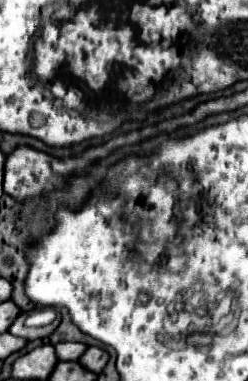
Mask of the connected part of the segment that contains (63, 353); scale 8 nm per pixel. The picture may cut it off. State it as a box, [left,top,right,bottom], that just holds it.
[55,342,87,360]

